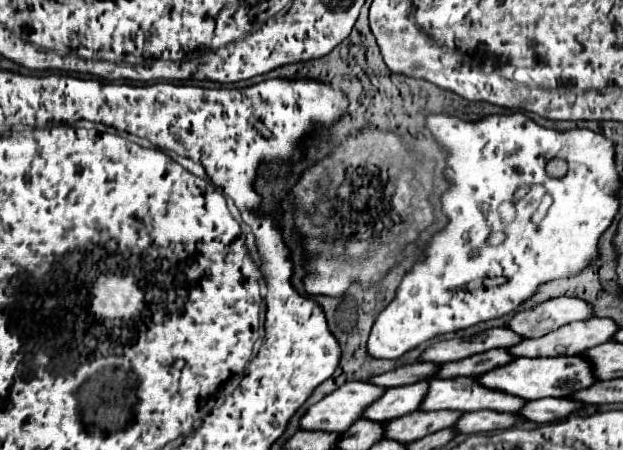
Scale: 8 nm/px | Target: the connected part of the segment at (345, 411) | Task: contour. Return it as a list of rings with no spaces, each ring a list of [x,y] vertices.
[[[348,382],[322,398],[322,402],[310,406],[300,418],[300,428],[320,432],[348,430],[362,416],[362,410],[378,400],[378,394],[384,390],[368,382]]]

